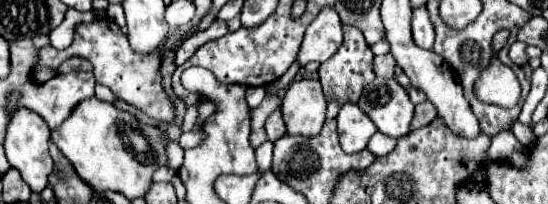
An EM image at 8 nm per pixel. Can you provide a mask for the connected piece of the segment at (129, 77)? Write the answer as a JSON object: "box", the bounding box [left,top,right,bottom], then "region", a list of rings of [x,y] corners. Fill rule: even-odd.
{"box":[33,19,174,121],"region":[[[94,19],[92,23],[80,23],[76,27],[76,35],[70,47],[58,51],[52,45],[38,49],[38,63],[33,69],[35,75],[38,69],[48,67],[50,71],[58,73],[58,67],[64,59],[70,57],[84,57],[94,65],[96,83],[110,87],[118,99],[124,99],[126,103],[142,109],[146,115],[158,119],[158,121],[172,121],[174,117],[174,105],[170,97],[162,89],[160,79],[160,57],[158,55],[134,55],[130,51],[130,43],[126,43],[126,35],[120,31],[120,27],[112,19]]]}

